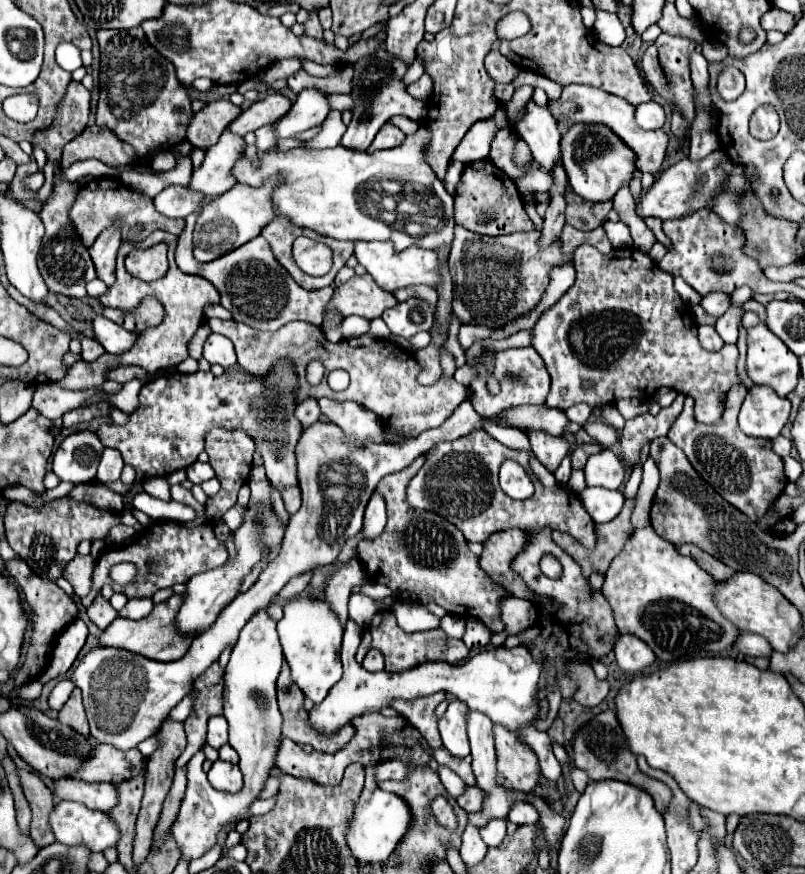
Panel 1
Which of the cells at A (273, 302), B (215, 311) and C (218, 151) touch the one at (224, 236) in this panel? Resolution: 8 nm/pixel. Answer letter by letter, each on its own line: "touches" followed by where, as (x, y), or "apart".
A: touches (218, 257)
B: apart
C: touches (226, 191)

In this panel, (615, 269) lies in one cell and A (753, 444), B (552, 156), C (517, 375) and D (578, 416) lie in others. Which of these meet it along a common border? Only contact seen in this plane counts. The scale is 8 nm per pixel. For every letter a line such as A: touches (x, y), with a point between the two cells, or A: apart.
A: touches (695, 416)
B: apart
C: touches (545, 369)
D: touches (580, 403)

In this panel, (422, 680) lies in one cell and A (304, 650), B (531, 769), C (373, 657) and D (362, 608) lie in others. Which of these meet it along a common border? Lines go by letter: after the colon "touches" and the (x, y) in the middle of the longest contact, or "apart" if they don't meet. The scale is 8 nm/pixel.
A: touches (341, 665)
B: touches (522, 741)
C: touches (369, 670)
D: touches (355, 623)

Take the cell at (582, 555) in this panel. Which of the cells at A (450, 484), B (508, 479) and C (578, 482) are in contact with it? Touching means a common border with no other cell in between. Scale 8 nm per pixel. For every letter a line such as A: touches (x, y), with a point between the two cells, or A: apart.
A: touches (583, 544)
B: apart
C: apart

